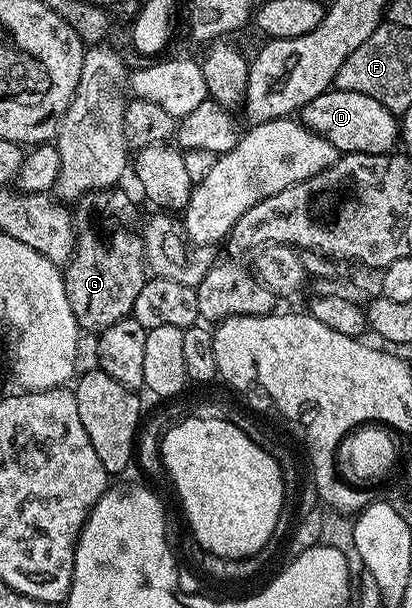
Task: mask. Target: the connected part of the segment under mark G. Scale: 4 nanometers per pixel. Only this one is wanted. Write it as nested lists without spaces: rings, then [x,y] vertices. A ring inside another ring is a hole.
[[[122,186],[99,188],[87,192],[73,205],[74,218],[74,257],[65,265],[66,293],[68,306],[72,306],[72,314],[76,314],[79,329],[86,328],[91,334],[97,334],[103,328],[112,326],[112,322],[120,322],[134,311],[136,294],[146,285],[148,265],[142,247],[139,229],[134,229],[138,220],[138,208],[130,201],[128,193]]]

